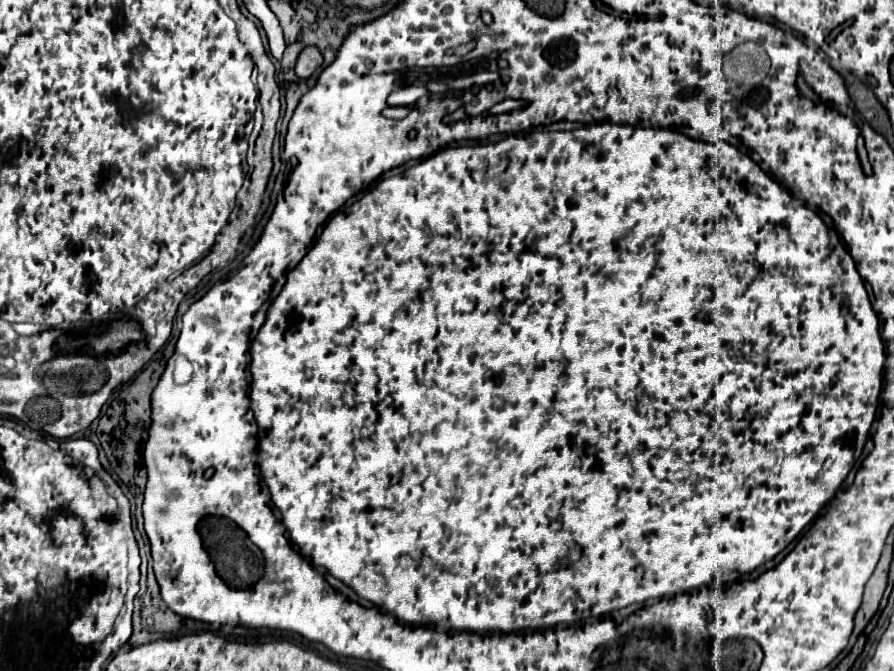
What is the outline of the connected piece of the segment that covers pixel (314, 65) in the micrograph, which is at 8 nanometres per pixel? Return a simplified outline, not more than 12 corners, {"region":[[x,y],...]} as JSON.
{"region":[[305,46],[297,58],[295,74],[309,78],[321,64],[317,46]]}

